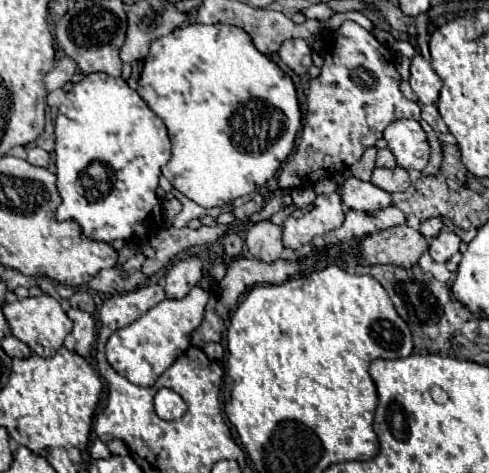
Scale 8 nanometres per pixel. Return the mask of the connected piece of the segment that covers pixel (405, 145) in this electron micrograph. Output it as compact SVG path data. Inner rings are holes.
M395 120L385 130L385 140L389 142L389 150L397 158L397 164L405 170L423 170L427 166L431 148L427 142L427 134L423 132L417 120Z

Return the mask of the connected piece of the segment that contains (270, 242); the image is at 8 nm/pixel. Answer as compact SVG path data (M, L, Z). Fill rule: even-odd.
M271 220L255 222L245 232L245 246L249 256L261 260L261 262L275 262L283 256L283 226L273 224Z

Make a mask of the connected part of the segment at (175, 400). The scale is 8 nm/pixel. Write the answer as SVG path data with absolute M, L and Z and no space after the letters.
M163 388L155 394L155 412L163 420L179 420L185 414L185 410L187 410L187 404L173 390Z

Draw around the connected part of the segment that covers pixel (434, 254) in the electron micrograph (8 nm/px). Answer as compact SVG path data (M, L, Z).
M441 230L439 236L429 238L429 254L435 262L447 262L461 248L461 238L451 230Z

